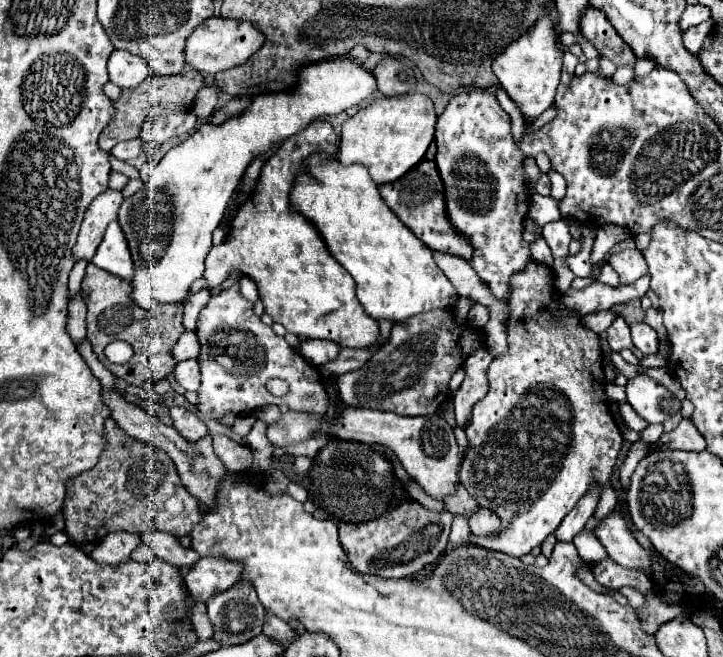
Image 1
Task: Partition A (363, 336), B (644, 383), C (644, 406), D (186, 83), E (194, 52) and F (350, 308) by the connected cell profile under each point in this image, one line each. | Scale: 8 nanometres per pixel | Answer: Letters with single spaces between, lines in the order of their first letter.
A F
B C
D
E

